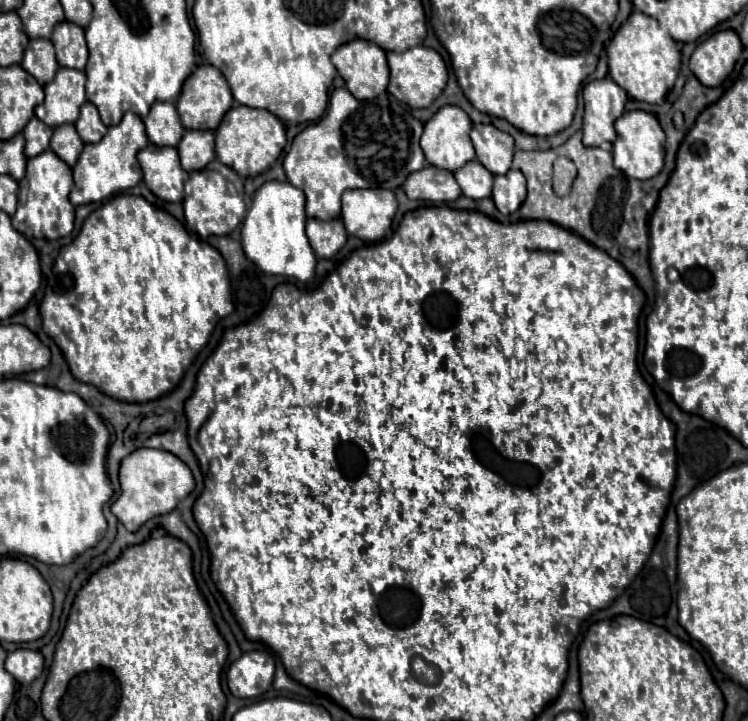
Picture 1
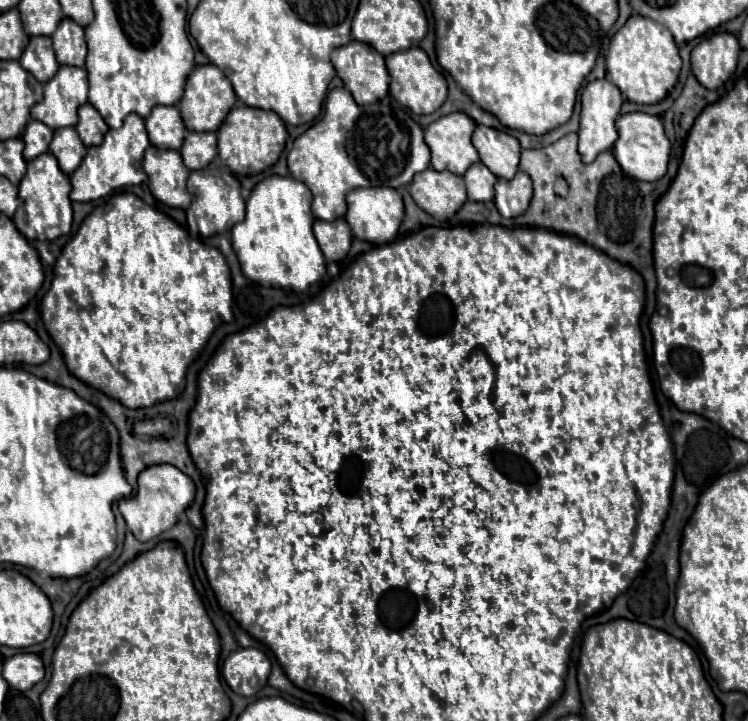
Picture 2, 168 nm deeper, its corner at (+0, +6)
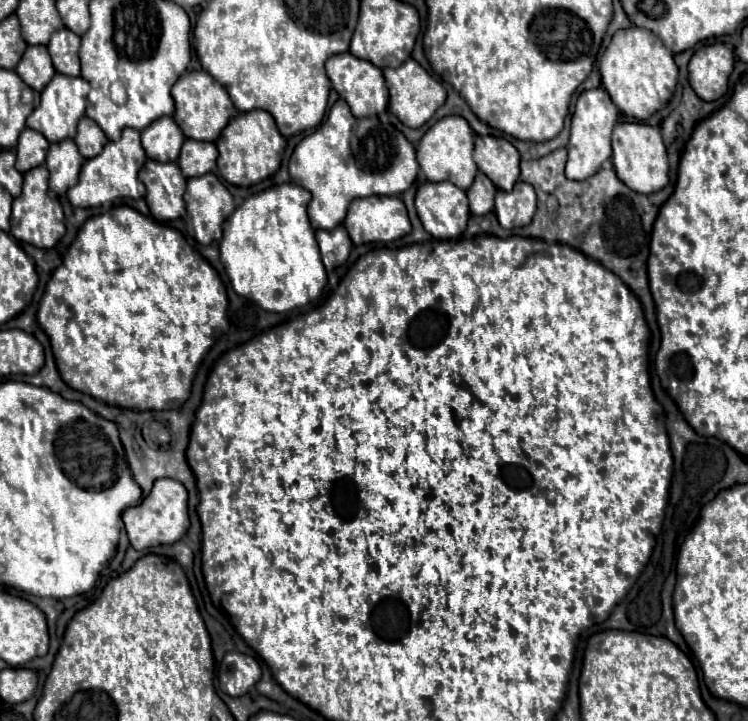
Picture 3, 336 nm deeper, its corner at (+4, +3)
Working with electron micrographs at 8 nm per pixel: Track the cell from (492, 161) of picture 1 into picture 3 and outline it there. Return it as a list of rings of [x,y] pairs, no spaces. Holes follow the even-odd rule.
[[[477,135],[473,159],[479,171],[501,191],[511,191],[519,179],[519,151],[503,137]]]

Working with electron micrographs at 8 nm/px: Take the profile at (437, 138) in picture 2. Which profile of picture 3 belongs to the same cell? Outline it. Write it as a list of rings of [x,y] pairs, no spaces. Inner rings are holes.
[[[459,115],[443,117],[441,121],[437,121],[417,143],[419,169],[423,171],[427,181],[433,181],[433,183],[449,181],[461,187],[463,191],[467,191],[473,185],[473,179],[477,175],[477,165],[473,161],[473,137],[475,137],[473,129]]]

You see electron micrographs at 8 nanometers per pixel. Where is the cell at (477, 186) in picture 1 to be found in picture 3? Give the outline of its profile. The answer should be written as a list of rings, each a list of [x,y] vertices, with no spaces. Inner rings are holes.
[[[479,173],[475,177],[473,187],[467,189],[469,195],[469,209],[473,215],[487,215],[489,211],[493,211],[493,199],[495,199],[495,185],[483,175]]]

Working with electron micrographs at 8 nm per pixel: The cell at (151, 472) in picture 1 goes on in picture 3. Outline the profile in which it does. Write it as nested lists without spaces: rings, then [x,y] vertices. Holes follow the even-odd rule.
[[[157,479],[151,493],[143,499],[139,507],[129,507],[123,513],[125,531],[133,549],[149,549],[157,545],[173,545],[177,543],[189,529],[189,513],[187,513],[187,489],[175,479]]]

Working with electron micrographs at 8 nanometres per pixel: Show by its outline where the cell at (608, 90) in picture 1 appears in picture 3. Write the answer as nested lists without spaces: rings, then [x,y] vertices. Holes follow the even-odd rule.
[[[603,87],[581,93],[571,119],[571,137],[567,145],[569,159],[565,165],[565,175],[569,179],[581,181],[595,175],[603,167],[603,163],[611,157],[611,131],[617,123],[617,117],[619,117],[619,109],[615,107],[615,103],[611,101],[611,97]]]

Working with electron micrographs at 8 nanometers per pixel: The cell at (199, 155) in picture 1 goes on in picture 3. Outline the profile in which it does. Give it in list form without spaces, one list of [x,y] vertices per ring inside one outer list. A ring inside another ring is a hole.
[[[187,139],[181,147],[181,155],[179,155],[177,163],[187,179],[197,177],[197,175],[205,175],[209,171],[215,171],[217,147],[215,147],[215,143]]]

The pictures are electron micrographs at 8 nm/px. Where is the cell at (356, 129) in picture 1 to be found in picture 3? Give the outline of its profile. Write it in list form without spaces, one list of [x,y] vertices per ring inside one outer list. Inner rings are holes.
[[[339,99],[327,119],[295,147],[289,161],[293,183],[305,187],[313,195],[309,203],[313,229],[333,229],[341,225],[353,199],[401,195],[413,185],[417,171],[415,149],[401,131],[381,123],[379,117],[353,117],[343,99]]]

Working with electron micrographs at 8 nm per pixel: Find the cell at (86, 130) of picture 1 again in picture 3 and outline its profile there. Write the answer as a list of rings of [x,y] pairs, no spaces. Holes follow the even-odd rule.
[[[83,117],[81,123],[79,123],[79,129],[77,129],[75,143],[79,147],[79,153],[85,159],[91,159],[91,157],[97,157],[103,151],[107,137],[95,121],[91,121],[89,117]]]

